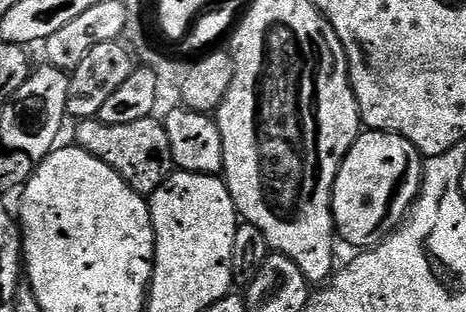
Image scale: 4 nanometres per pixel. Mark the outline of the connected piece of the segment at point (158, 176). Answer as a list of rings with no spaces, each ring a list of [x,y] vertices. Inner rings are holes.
[[[98,117],[85,119],[78,124],[74,142],[83,151],[105,161],[126,181],[138,195],[149,197],[158,189],[167,176],[176,170],[173,161],[173,149],[169,149],[169,133],[165,133],[158,118],[133,121],[130,125],[109,125]]]

